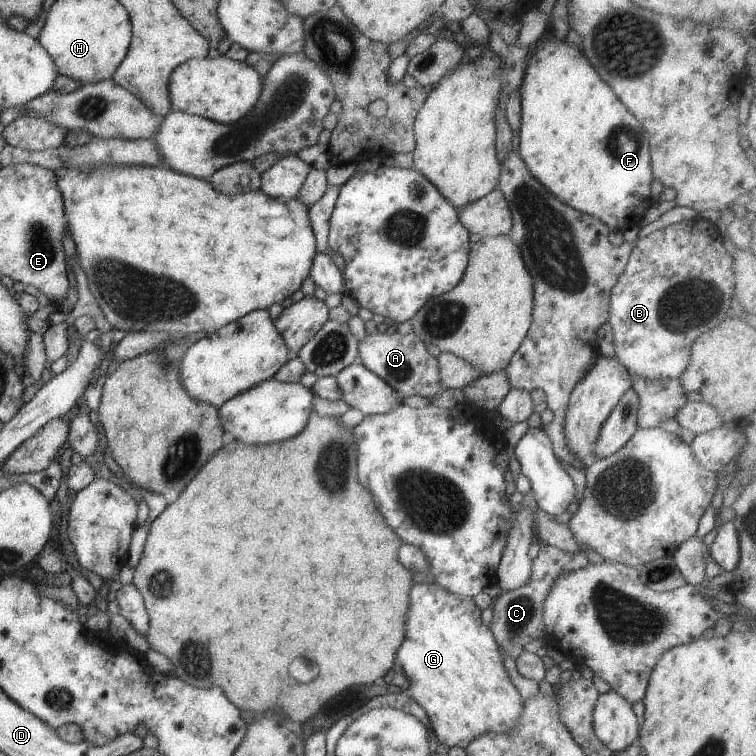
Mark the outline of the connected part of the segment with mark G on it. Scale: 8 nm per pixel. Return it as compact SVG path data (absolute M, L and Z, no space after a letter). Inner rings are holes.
M423 582L414 583L409 589L409 600L405 640L397 650L397 660L409 678L407 692L423 708L429 720L433 742L463 749L481 734L509 732L522 712L522 699L503 667L493 633L483 625L481 611L471 597L450 593L434 582Z

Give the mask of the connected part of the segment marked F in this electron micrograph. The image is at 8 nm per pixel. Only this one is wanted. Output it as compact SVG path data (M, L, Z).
M552 32L531 47L533 50L528 50L525 56L526 66L519 87L521 106L518 131L518 154L529 173L559 202L581 214L597 218L607 226L608 232L622 233L639 226L646 209L654 202L650 192L650 143L645 130L610 87L603 83L579 47L569 46L565 39L555 38Z

